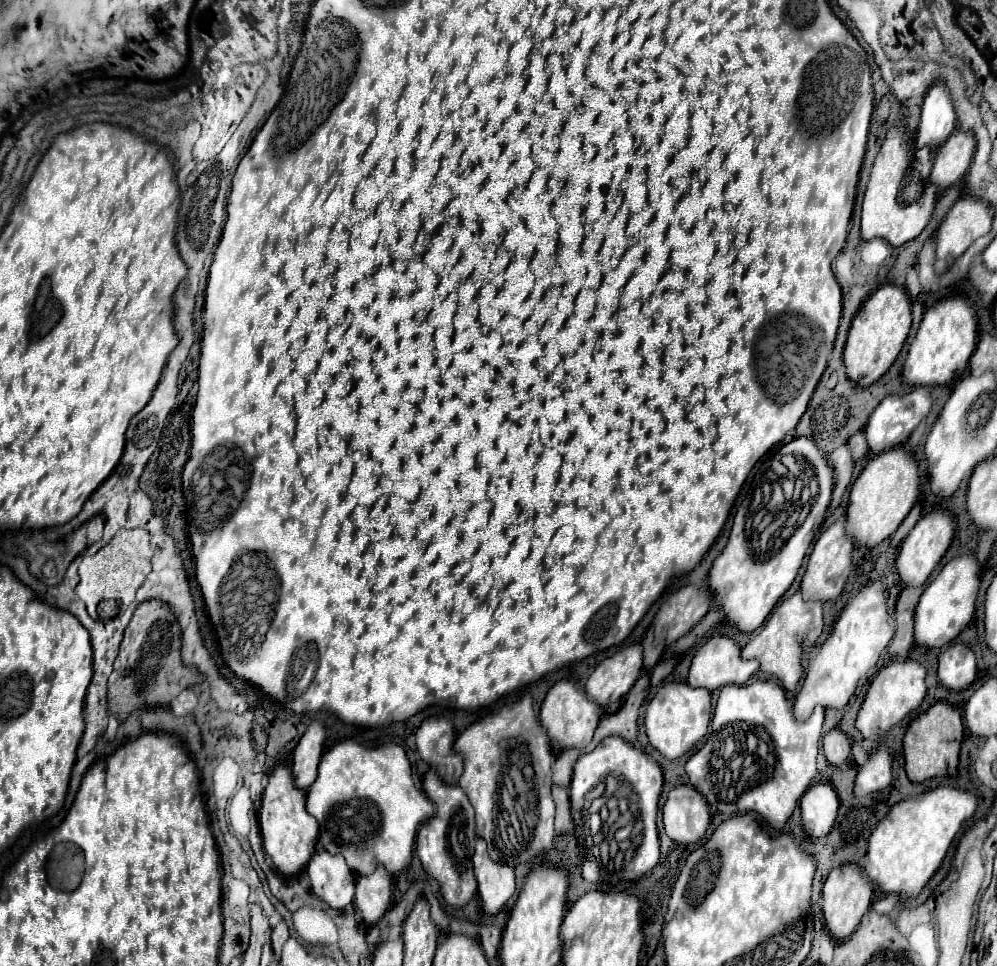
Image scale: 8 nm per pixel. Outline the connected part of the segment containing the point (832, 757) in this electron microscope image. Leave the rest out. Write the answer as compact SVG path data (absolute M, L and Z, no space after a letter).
M833 728L823 736L823 750L831 766L841 766L851 756L851 738L839 728Z

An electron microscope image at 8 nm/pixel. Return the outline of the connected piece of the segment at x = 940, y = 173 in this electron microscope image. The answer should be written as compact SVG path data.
M955 128L953 136L949 136L949 140L937 152L931 170L931 182L939 188L949 188L961 180L969 170L975 146L977 142L973 140L971 132L961 132L961 128Z

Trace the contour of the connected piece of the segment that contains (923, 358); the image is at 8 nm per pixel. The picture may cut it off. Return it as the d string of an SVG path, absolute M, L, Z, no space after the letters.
M949 296L929 306L921 318L919 330L909 346L903 364L903 378L911 386L939 386L957 380L977 346L977 310L965 296Z

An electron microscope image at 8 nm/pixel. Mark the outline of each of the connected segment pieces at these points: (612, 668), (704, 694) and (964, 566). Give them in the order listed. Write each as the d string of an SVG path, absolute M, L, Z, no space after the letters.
M637 642L599 662L585 684L585 692L599 706L623 698L643 670L643 646Z
M669 682L659 688L653 700L647 704L645 730L649 742L669 760L683 756L703 736L707 736L711 720L711 694L707 688L691 688L687 682Z
M965 552L943 566L937 578L925 588L915 608L915 642L925 648L939 648L951 642L973 618L979 592L979 562L973 552Z

